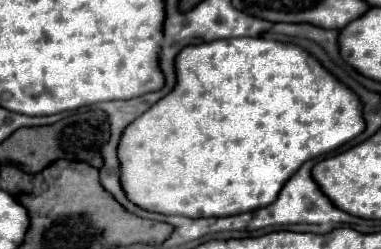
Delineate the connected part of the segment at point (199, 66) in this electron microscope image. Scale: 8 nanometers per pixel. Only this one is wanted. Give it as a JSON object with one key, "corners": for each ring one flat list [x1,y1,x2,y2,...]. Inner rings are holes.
{"corners":[[241,37,189,45,175,59,175,73,177,83,171,95,131,121,119,141,123,191,145,211,197,219,267,207,305,161,335,151,365,129,357,95,293,43]]}

